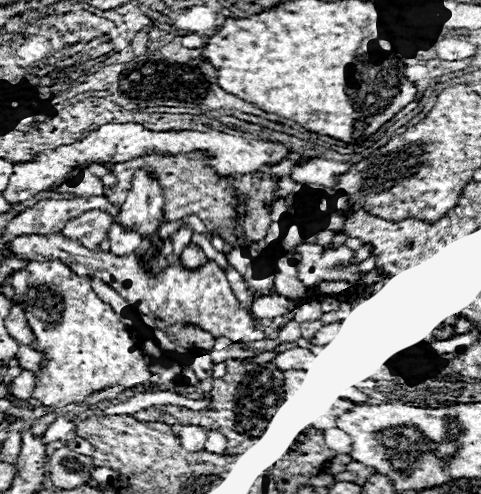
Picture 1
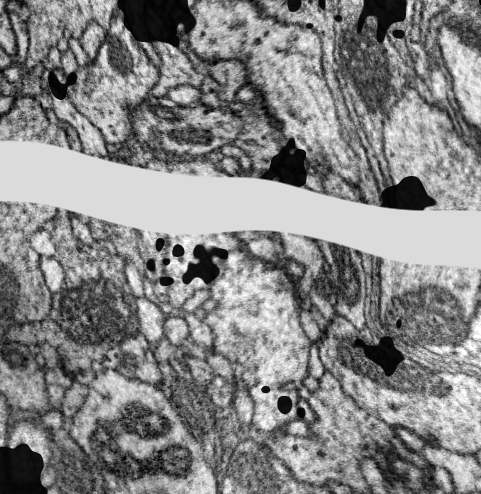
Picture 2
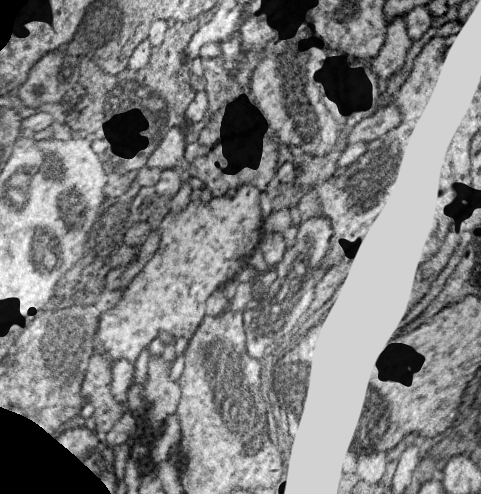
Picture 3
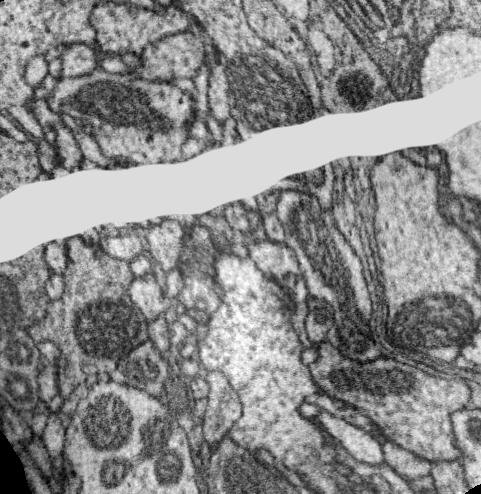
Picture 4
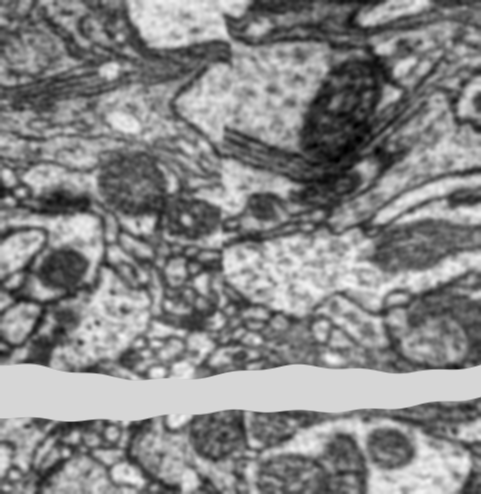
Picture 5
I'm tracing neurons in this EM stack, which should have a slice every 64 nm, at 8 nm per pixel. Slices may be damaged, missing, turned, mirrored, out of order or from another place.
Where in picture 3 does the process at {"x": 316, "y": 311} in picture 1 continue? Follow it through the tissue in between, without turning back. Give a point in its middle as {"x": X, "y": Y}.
{"x": 179, "y": 201}

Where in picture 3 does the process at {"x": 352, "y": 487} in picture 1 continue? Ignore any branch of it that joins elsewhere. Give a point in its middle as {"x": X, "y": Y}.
{"x": 36, "y": 122}

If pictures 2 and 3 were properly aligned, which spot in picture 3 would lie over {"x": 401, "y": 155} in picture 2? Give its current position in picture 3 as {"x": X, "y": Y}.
{"x": 448, "y": 326}

